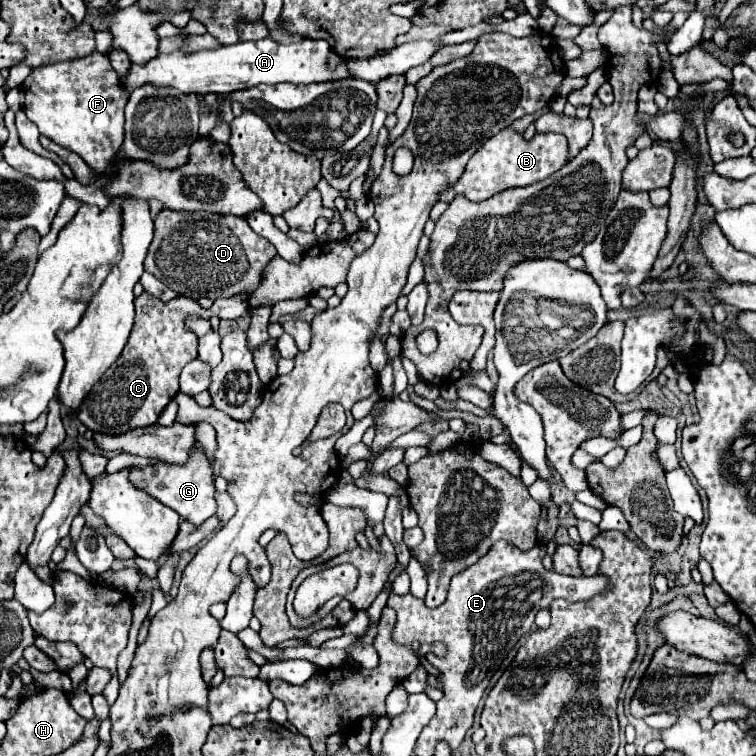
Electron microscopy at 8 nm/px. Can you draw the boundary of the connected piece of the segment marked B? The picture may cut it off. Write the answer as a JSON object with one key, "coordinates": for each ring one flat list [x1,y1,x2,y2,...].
{"coordinates":[[506,126,504,130,500,130,498,134,494,134,490,140,482,144,482,148,470,158,458,182,440,192,440,200,448,204,452,196,464,194,472,202,482,202,506,188,528,186,538,180,544,180,546,176,562,168,566,162,568,162,568,140,564,134,554,134,554,132,538,134,536,132,532,140,526,140,522,132,514,130,512,126]]}

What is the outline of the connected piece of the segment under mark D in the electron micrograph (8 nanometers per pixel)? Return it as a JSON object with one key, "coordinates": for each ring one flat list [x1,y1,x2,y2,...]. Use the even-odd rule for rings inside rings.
{"coordinates":[[162,208,154,218,154,240,148,248,144,268,178,296,232,298,250,296,264,276,264,268,276,256,276,248,258,236,244,218,212,212,174,212]]}

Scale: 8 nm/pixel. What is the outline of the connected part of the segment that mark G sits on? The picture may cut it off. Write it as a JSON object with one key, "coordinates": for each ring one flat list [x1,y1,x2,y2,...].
{"coordinates":[[200,448,192,452,192,460,188,464,170,464,170,462,158,462,146,468,130,466,130,480,134,484,142,484,148,494,152,494,162,504,176,510,184,520,188,520,194,526,200,526,216,512,216,500,214,500,214,480,212,480,212,464,204,456]]}

